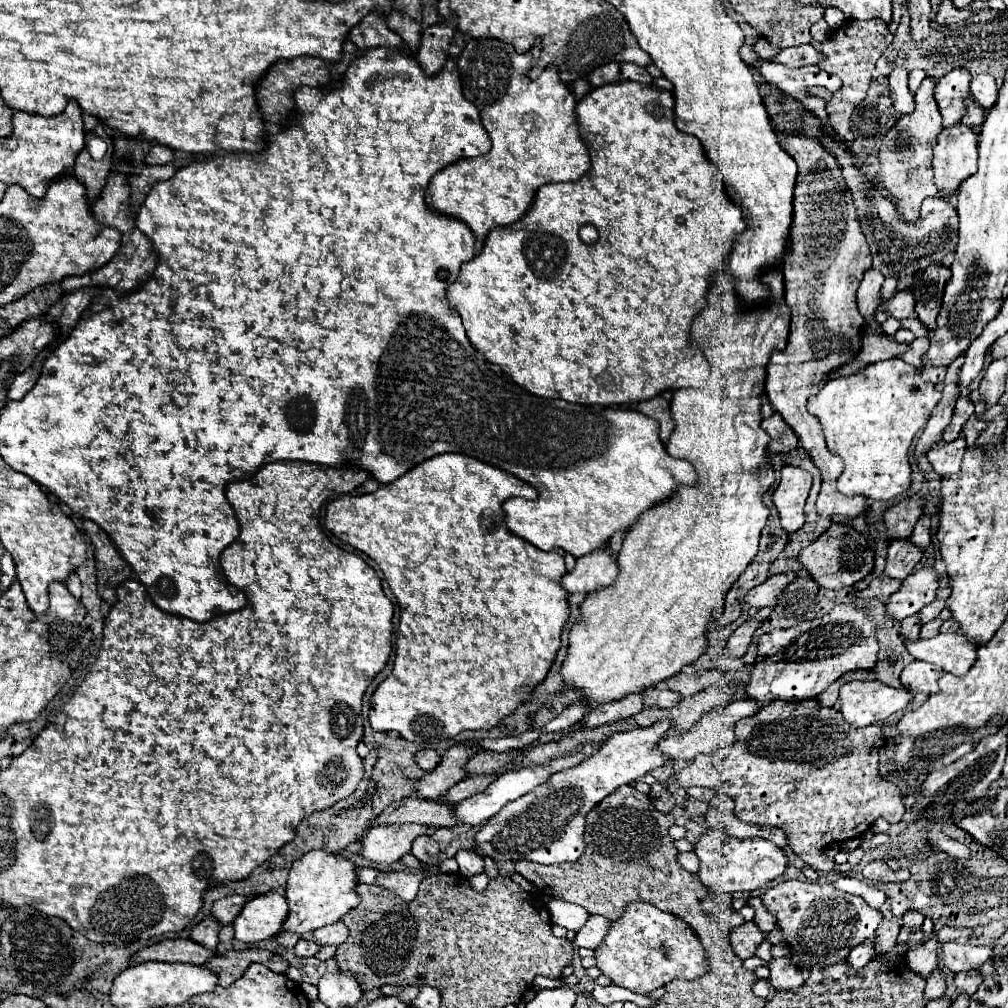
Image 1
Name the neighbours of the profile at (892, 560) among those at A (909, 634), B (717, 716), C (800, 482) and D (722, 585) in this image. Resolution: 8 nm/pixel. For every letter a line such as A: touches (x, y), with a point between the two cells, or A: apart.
A: apart
B: apart
C: apart
D: apart

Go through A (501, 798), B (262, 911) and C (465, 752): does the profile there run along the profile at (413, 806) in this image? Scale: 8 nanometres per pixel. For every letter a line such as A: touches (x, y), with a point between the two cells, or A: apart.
A: touches (452, 816)
B: apart
C: touches (424, 799)

